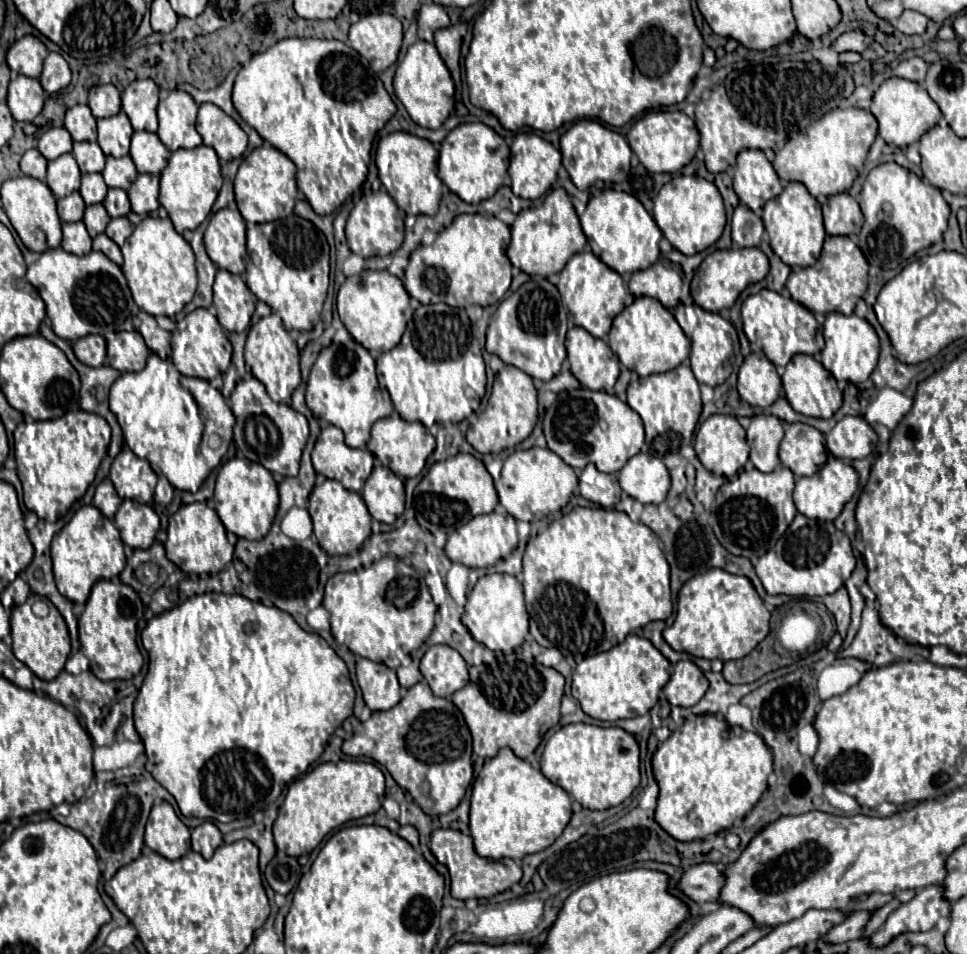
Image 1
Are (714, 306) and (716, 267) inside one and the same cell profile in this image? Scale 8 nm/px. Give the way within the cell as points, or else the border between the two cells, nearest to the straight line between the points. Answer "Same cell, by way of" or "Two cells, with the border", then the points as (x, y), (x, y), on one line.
Same cell, by way of (716, 306), (716, 287)

